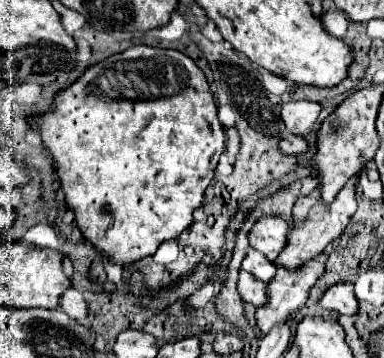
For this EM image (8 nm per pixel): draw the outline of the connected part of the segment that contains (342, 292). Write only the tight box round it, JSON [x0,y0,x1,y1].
[317,283,357,315]

